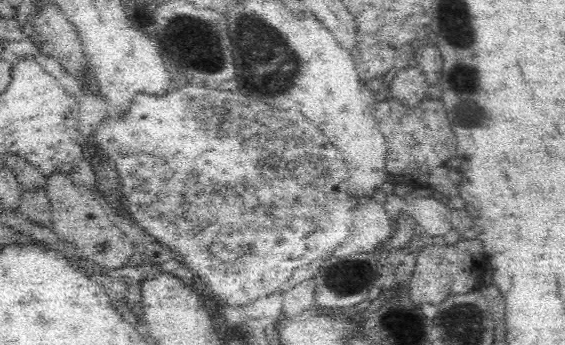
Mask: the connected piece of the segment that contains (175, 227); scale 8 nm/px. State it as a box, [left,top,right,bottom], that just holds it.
[93,86,353,306]

